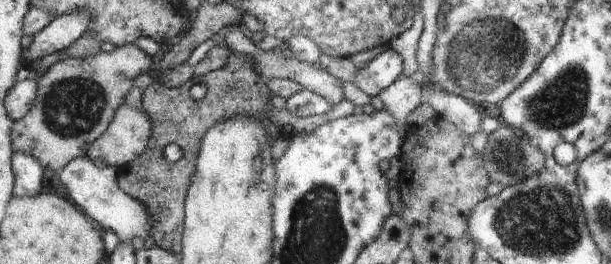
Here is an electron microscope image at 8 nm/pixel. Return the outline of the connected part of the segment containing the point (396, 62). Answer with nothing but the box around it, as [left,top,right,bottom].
[353,49,403,97]

